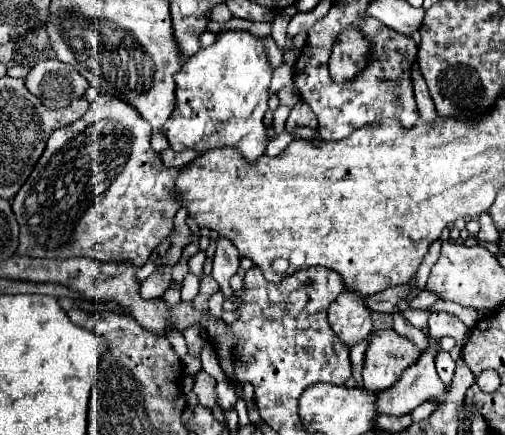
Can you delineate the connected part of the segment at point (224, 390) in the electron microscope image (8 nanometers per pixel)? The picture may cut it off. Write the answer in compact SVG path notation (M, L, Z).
M217 380L217 396L219 396L219 406L223 410L233 408L233 404L239 400L235 388L231 386L229 380Z

